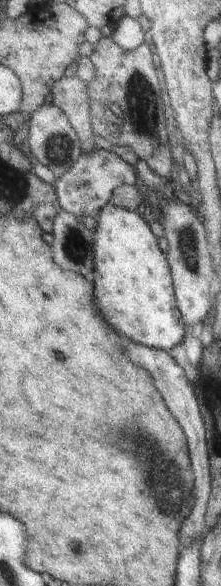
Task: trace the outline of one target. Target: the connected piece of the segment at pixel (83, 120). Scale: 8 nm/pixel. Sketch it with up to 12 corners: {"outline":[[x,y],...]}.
{"outline":[[78,75],[57,81],[52,101],[69,115],[84,154],[99,149],[90,86]]}

